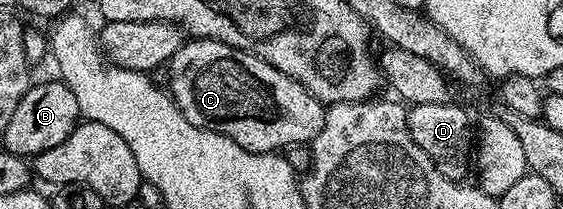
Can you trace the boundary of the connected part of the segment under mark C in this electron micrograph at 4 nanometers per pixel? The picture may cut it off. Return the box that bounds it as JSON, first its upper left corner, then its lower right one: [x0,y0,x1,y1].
[170,38,325,154]

